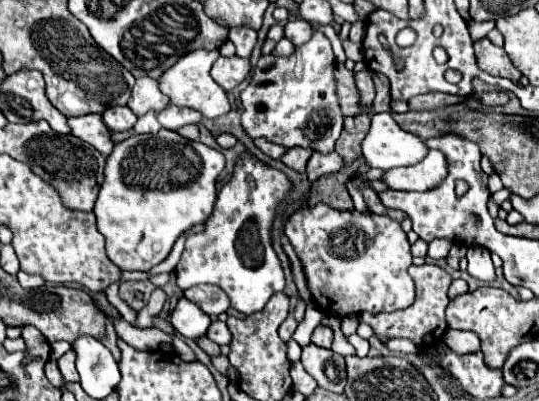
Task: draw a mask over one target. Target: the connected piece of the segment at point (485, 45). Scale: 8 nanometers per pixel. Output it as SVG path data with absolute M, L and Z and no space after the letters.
M481 38L481 40L473 42L473 50L475 50L475 58L477 58L477 64L481 70L485 70L493 76L509 78L515 84L521 80L523 74L511 64L505 50L495 46L489 38Z

